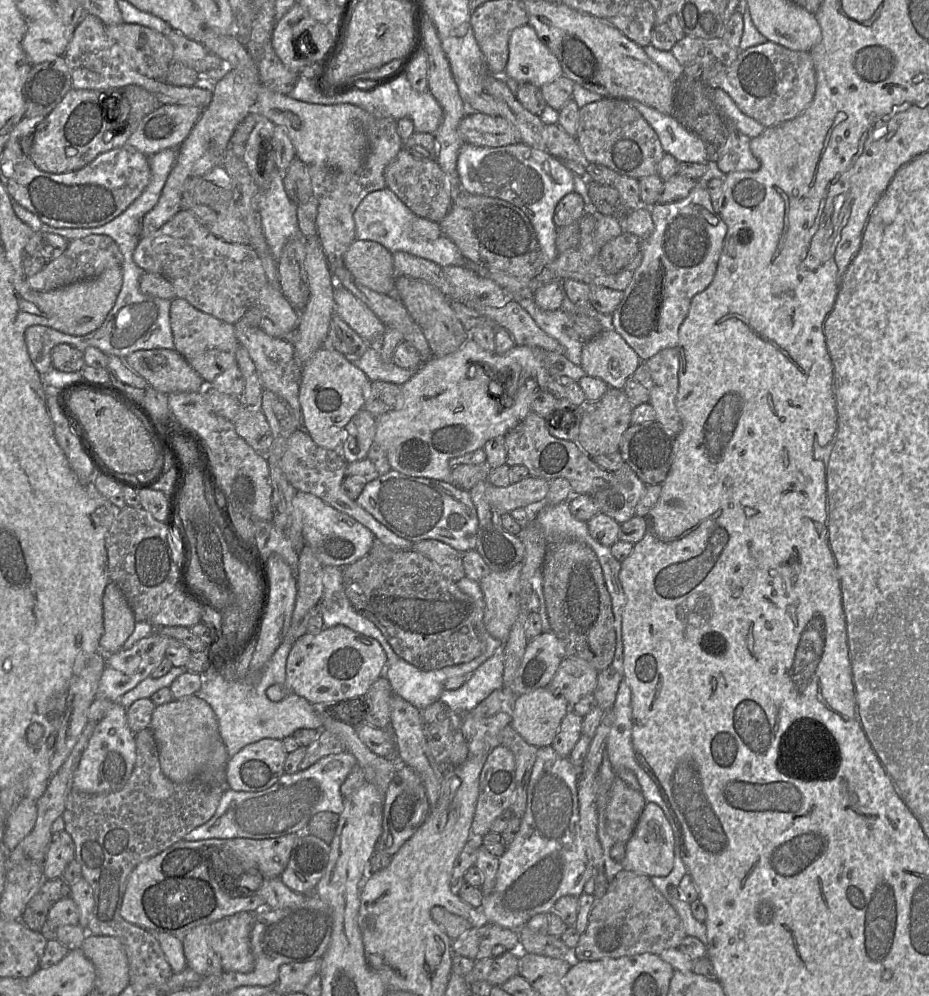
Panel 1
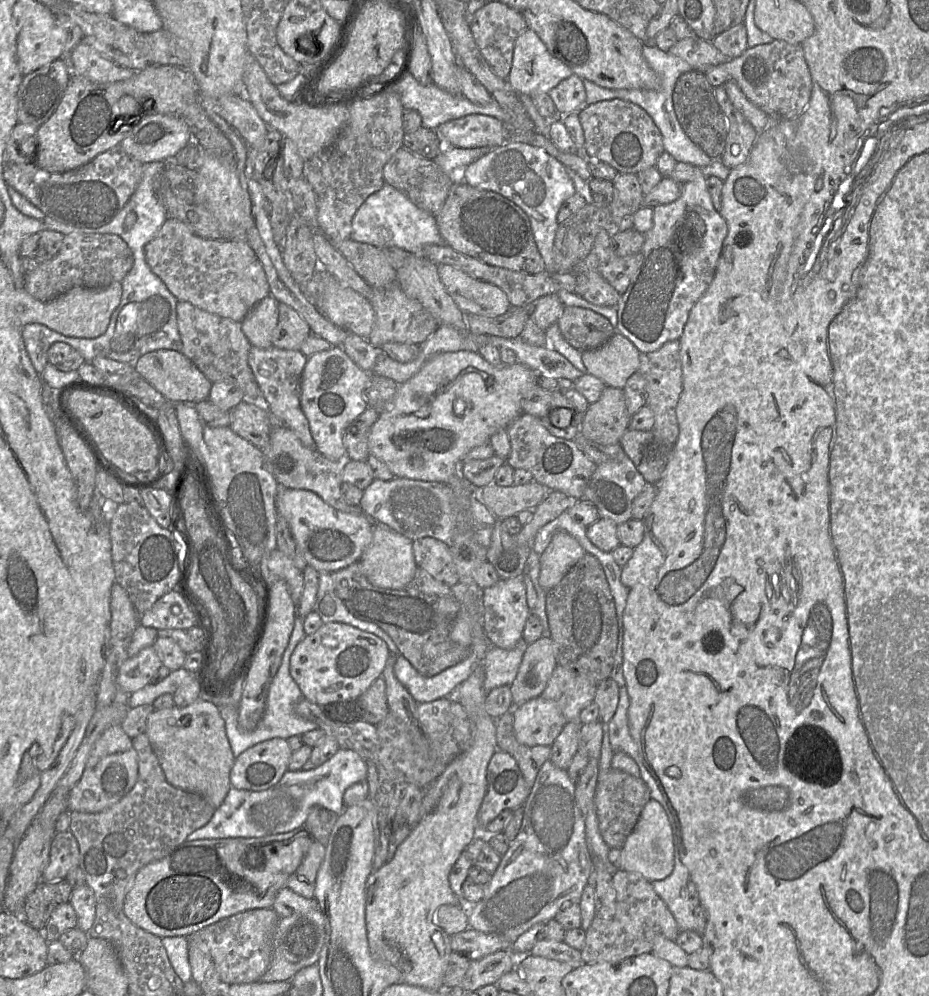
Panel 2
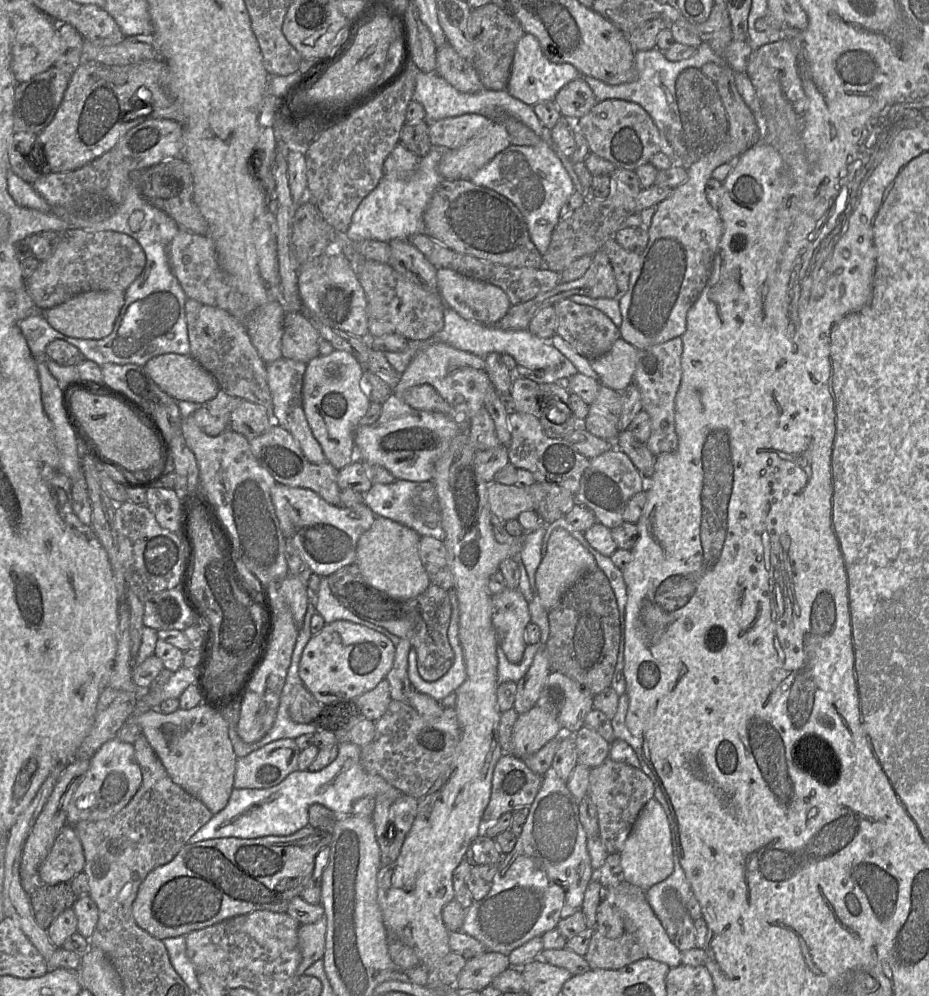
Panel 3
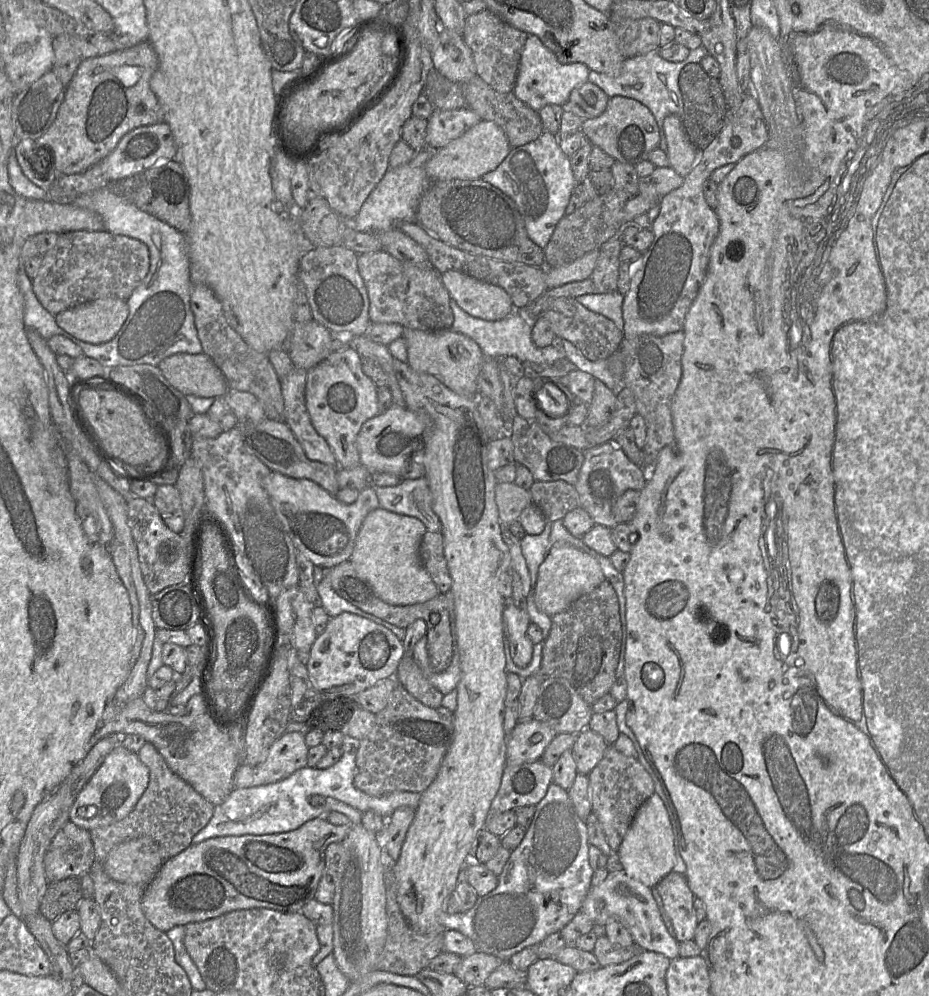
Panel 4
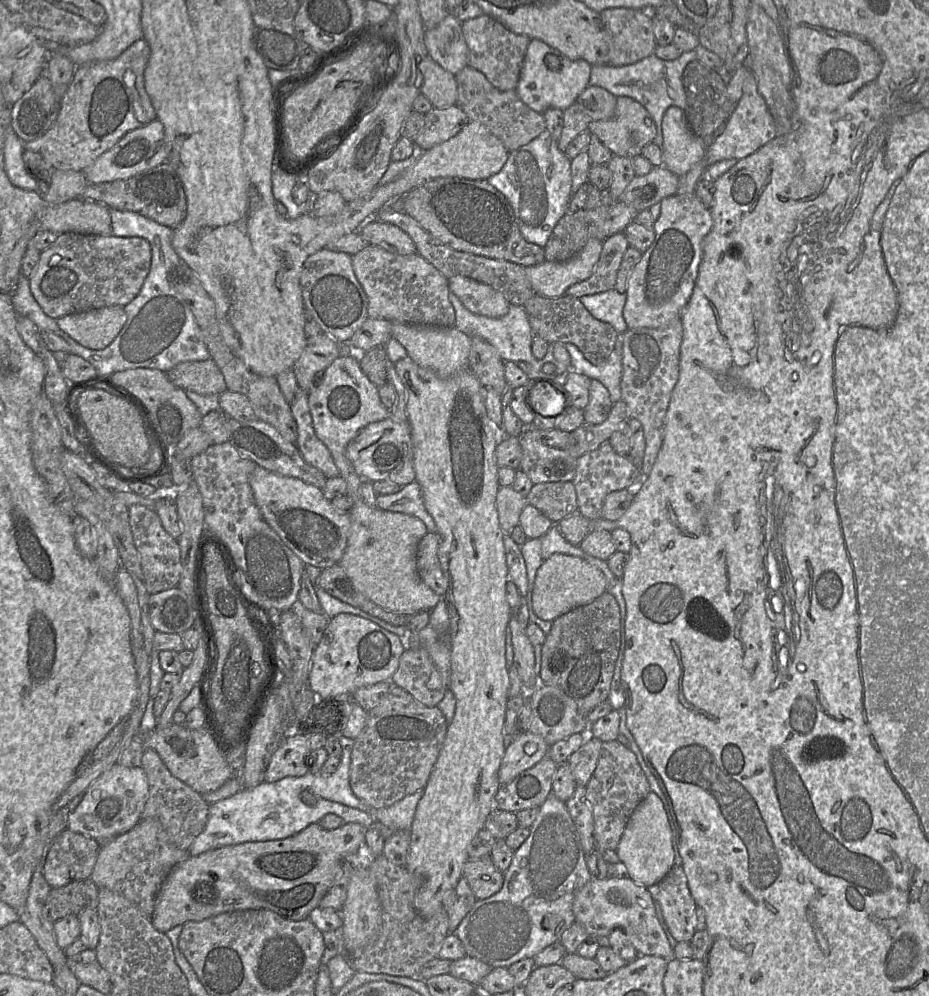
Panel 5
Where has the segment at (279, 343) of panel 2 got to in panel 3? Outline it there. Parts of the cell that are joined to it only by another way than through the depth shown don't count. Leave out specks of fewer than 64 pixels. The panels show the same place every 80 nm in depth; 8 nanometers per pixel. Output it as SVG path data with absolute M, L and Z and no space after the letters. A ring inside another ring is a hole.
M287 312L284 316L282 356L308 364L320 356L322 339L318 330L302 312Z

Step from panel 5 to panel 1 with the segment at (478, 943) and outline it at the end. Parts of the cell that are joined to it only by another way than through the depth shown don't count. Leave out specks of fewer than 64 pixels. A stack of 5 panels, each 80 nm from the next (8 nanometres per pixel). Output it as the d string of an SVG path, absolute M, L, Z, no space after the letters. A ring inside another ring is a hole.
M553 747L538 748L527 790L527 805L521 825L513 842L499 857L496 884L490 894L484 896L478 909L482 922L493 923L512 931L519 931L537 914L549 914L563 896L579 898L586 882L594 876L580 830L579 802L577 795L578 771L568 757L558 755Z

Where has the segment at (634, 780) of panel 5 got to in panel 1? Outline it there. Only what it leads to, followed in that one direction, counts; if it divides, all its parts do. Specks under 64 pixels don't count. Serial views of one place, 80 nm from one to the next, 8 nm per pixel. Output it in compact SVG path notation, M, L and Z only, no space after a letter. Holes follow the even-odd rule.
M615 777L608 792L606 831L616 843L627 843L646 803L642 792Z

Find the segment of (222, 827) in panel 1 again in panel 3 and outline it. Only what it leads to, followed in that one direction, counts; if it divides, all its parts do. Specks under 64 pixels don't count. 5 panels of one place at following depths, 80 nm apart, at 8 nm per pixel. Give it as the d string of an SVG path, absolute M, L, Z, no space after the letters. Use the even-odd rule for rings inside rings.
M351 742L338 744L336 759L316 772L291 772L282 782L265 789L233 788L227 805L201 827L188 843L208 839L236 837L259 838L264 836L288 836L308 825L308 808L312 803L325 805L337 815L337 820L352 815L352 805L363 797L383 794L396 800L402 792L391 786L381 776L367 772L360 762L361 747Z

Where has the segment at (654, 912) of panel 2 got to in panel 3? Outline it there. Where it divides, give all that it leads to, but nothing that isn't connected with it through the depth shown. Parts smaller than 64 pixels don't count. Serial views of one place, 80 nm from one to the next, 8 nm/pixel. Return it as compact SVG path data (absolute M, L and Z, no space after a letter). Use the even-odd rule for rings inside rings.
M598 930L593 931L584 958L591 969L619 970L631 963L648 957L637 938L625 931L617 939L609 939Z

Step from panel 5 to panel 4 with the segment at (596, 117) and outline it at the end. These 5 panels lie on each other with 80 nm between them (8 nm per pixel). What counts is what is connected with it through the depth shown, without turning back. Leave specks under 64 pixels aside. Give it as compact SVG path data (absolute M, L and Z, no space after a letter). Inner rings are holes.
M586 82L571 91L562 109L586 120L600 116L605 111L608 101L609 97L601 88Z

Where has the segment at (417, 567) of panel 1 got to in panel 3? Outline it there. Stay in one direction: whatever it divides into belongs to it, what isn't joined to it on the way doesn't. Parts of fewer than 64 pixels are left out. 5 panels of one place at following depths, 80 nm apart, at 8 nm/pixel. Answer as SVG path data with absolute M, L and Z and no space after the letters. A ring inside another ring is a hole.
M355 563L344 566L328 576L333 595L357 617L381 626L400 639L408 639L417 652L417 669L420 676L436 681L444 676L454 662L454 651L448 641L447 630L451 617L448 590L431 584L412 599L393 597L369 585Z

